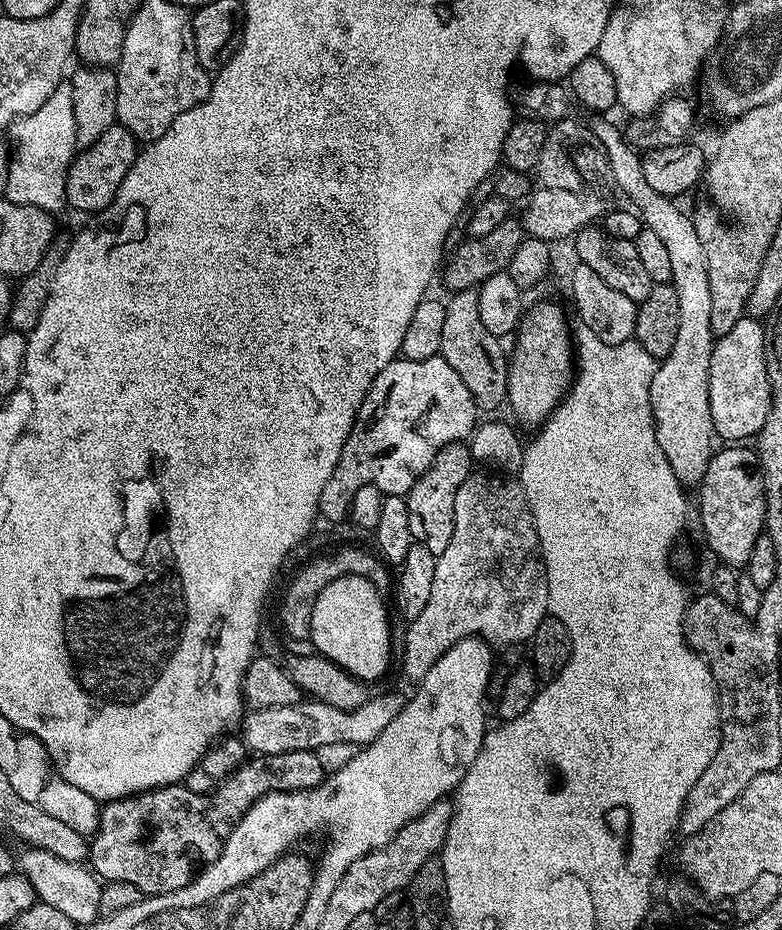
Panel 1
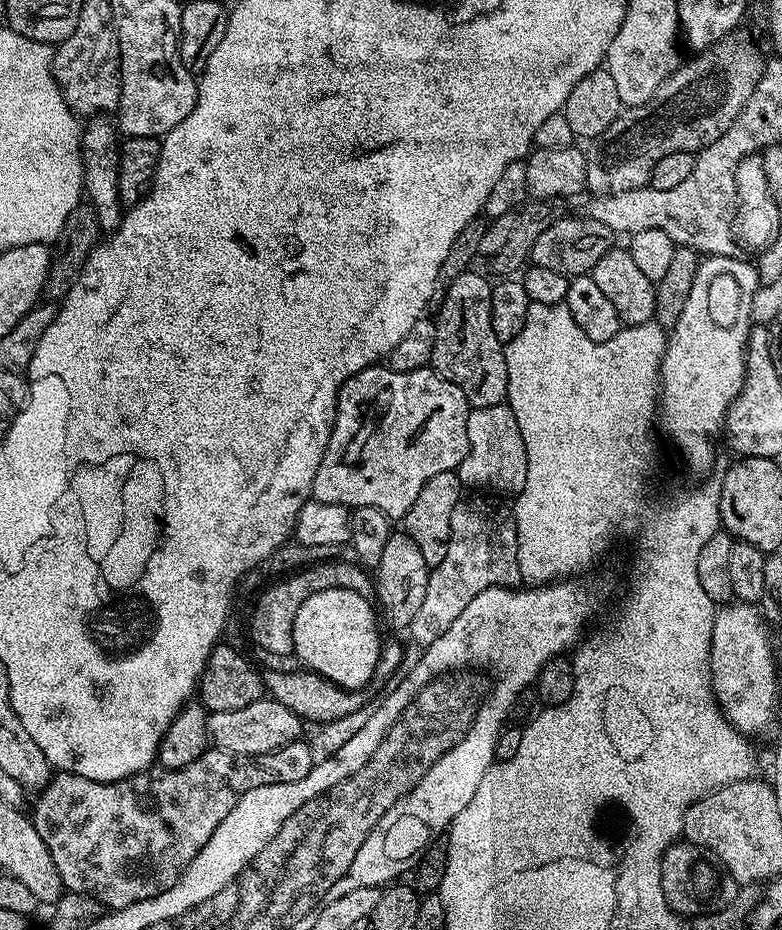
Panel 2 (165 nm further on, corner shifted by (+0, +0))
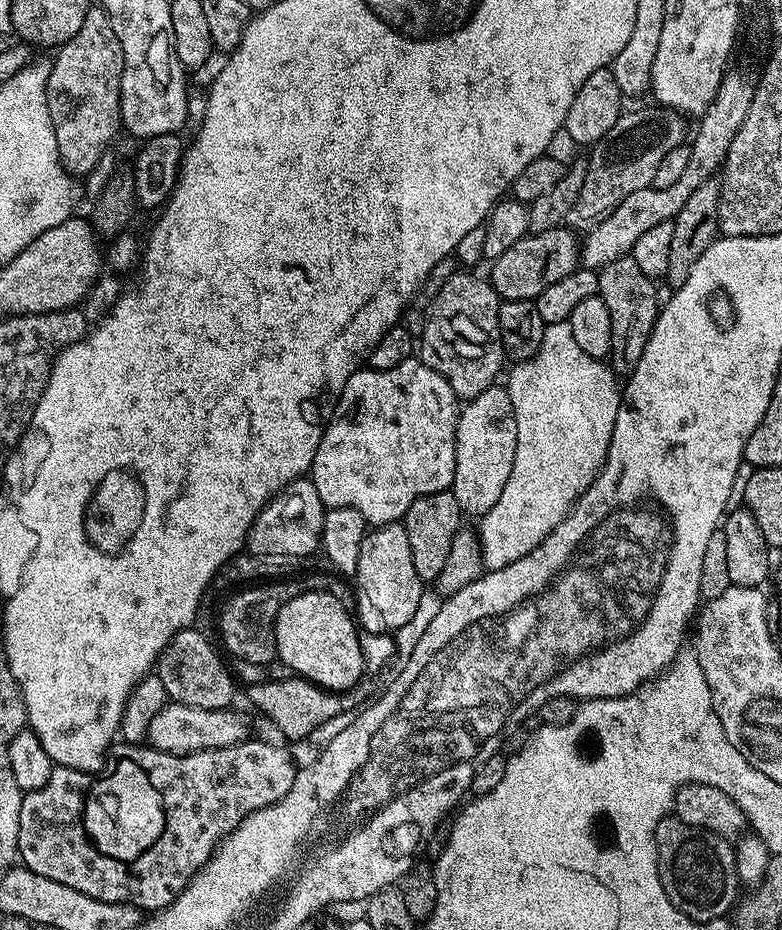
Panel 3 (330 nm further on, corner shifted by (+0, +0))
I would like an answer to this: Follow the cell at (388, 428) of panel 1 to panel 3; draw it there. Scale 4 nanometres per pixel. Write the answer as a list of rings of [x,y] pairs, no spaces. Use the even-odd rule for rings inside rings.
[[[419,358],[404,360],[390,370],[373,370],[365,367],[363,370],[356,371],[346,382],[346,386],[340,395],[340,401],[336,404],[332,419],[324,427],[324,433],[320,439],[318,450],[314,454],[314,462],[310,469],[310,479],[314,482],[314,486],[318,490],[318,498],[322,498],[325,509],[353,508],[358,510],[358,514],[364,516],[369,525],[395,524],[403,521],[406,510],[410,510],[410,506],[414,506],[414,502],[418,498],[422,498],[426,494],[449,491],[454,482],[454,466],[456,465],[457,415],[458,398],[454,394],[454,390],[450,390],[446,378],[442,378],[442,374],[438,374],[433,368],[426,366],[424,361]]]

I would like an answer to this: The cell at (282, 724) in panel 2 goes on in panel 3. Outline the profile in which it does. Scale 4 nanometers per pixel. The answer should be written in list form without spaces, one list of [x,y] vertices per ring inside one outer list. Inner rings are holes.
[[[170,702],[165,708],[158,710],[154,718],[150,718],[147,743],[160,752],[169,752],[175,756],[241,744],[250,736],[248,720],[242,713],[232,711],[231,707],[202,710],[198,706]]]

